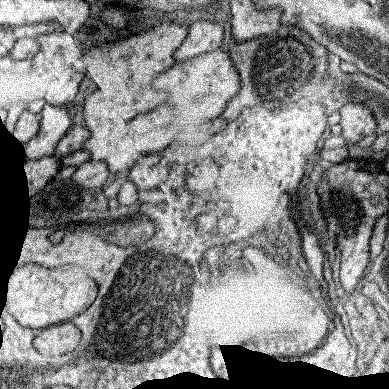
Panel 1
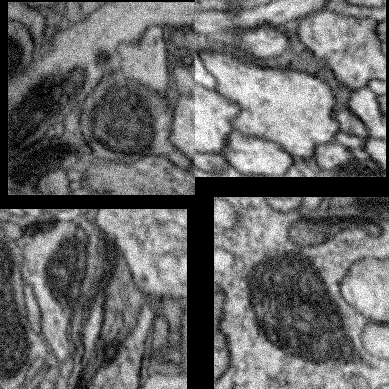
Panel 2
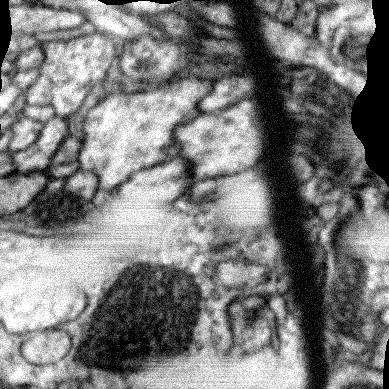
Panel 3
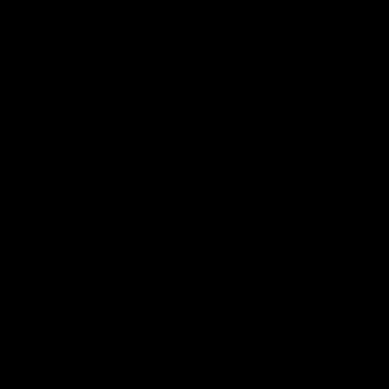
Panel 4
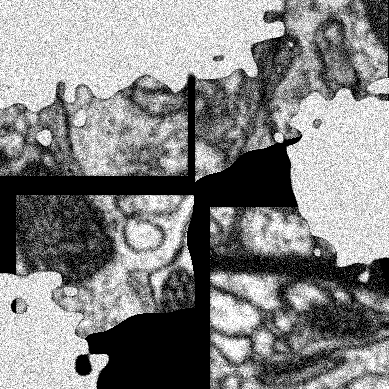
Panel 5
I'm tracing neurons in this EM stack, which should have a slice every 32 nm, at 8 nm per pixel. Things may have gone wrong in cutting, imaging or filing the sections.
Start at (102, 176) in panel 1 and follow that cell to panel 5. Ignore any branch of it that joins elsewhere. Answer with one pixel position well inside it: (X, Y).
(303, 297)

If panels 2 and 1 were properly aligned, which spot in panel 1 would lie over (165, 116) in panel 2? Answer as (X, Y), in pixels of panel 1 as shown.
(239, 65)

